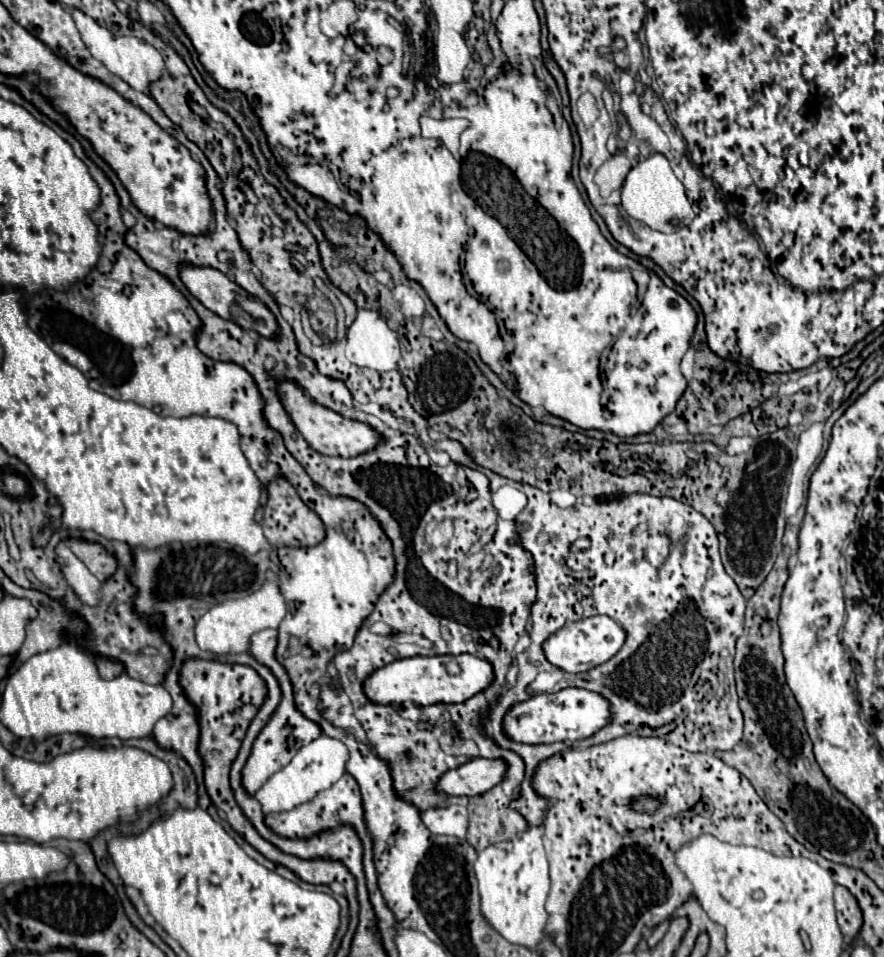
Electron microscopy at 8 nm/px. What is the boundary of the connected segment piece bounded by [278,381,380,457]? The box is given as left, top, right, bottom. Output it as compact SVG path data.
M280 381L278 393L280 393L280 399L282 399L286 411L290 413L294 425L298 427L298 431L304 435L304 439L310 443L310 447L322 455L356 457L366 451L372 451L380 443L380 433L376 429L372 429L366 423L346 419L340 413L314 403L294 381Z

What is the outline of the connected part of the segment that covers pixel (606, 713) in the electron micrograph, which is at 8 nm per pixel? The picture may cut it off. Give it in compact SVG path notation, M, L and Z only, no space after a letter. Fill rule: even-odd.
M568 687L558 693L540 693L524 703L514 705L506 719L504 719L504 731L508 737L520 743L556 743L556 741L582 741L586 737L592 737L596 731L600 731L604 725L610 723L612 705L606 697L600 697L600 693L592 693L588 689L580 687Z

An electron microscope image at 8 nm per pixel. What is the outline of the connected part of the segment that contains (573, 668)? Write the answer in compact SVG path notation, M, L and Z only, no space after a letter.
M594 615L594 617L582 619L582 621L570 623L570 625L562 627L558 633L554 633L544 643L544 653L550 663L554 663L556 667L560 667L568 673L584 673L584 671L594 669L596 665L602 665L608 659L612 659L620 651L624 641L626 641L626 633L620 623L616 623L608 615Z

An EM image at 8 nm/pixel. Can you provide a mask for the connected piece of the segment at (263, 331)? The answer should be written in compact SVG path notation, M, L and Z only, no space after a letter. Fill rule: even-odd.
M182 265L180 277L182 277L184 285L188 287L188 291L212 313L216 313L216 315L220 315L228 321L236 321L236 325L240 325L242 329L252 329L252 331L260 333L262 337L276 337L276 317L274 317L274 313L258 297L244 293L244 289L240 289L240 285L236 285L224 273L210 269L210 267Z

